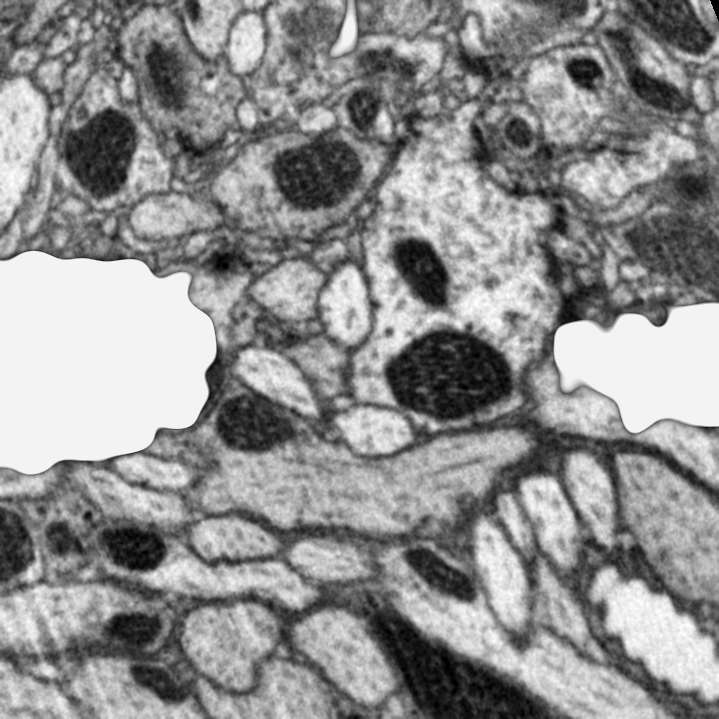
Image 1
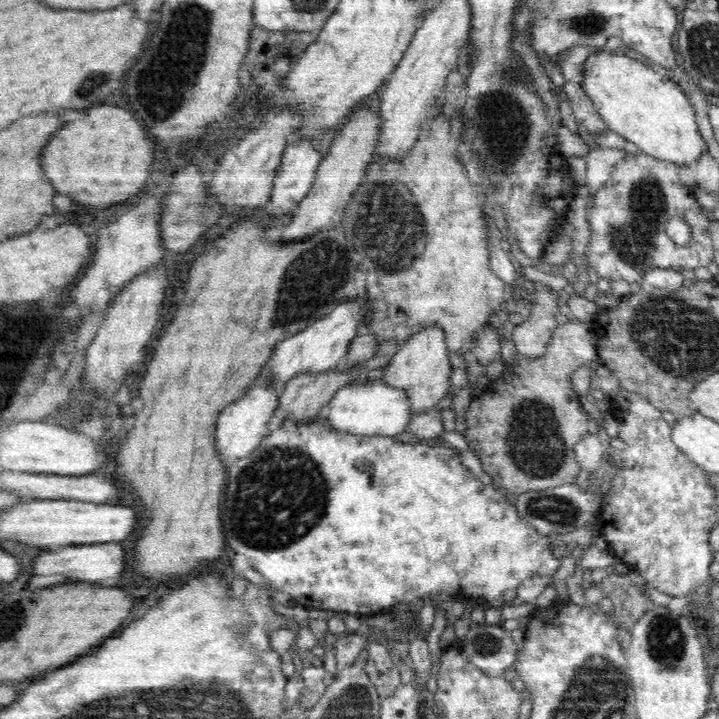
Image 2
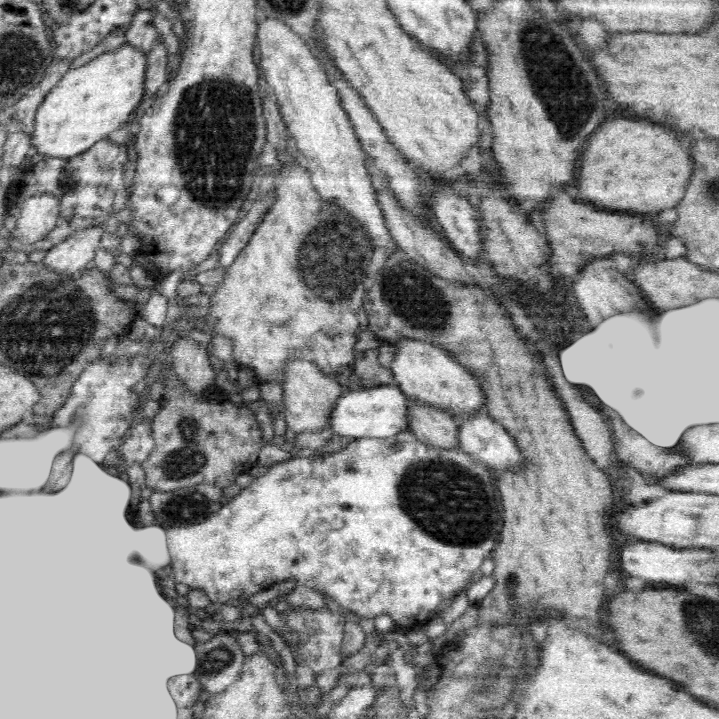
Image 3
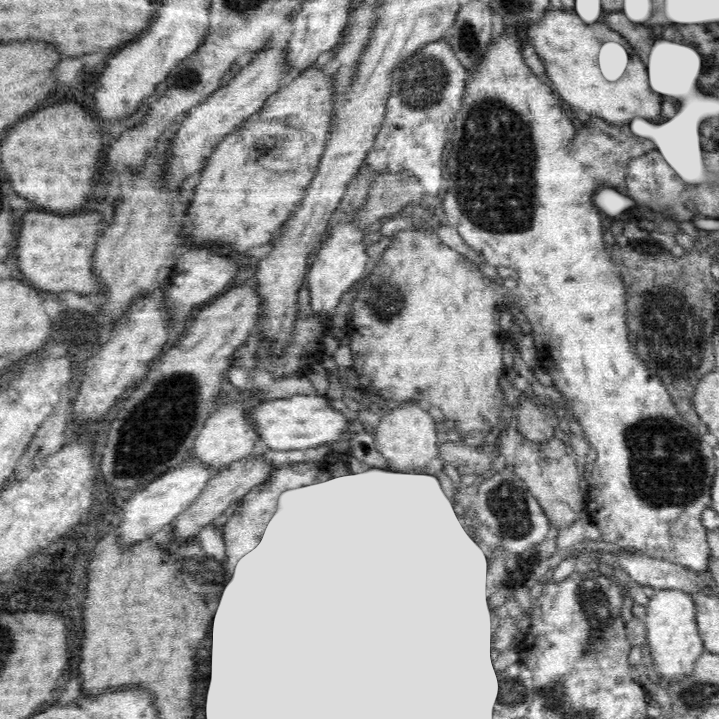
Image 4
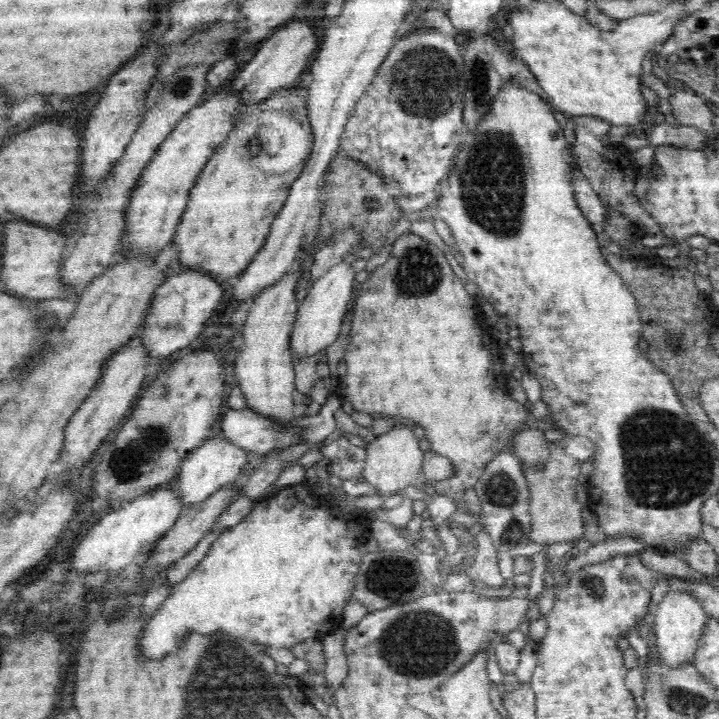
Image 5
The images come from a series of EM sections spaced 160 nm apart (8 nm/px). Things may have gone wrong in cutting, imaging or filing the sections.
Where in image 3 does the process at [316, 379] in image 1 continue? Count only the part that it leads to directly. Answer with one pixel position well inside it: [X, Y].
[431, 427]

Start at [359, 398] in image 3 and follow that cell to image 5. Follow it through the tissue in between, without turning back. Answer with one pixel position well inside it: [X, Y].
[249, 430]

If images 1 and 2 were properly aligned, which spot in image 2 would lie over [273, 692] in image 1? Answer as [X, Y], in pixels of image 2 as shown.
[43, 169]

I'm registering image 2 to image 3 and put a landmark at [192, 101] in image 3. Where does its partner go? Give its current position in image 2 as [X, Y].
[519, 106]

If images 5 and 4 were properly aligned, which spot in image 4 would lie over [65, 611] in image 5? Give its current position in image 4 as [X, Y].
[63, 612]

